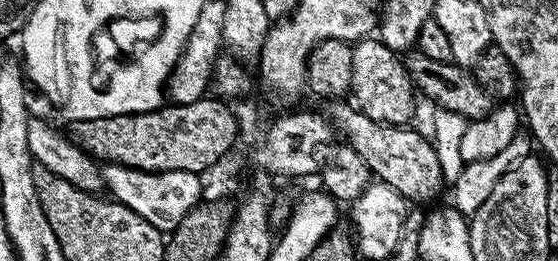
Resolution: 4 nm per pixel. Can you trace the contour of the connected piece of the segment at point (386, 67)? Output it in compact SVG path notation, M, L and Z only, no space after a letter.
M363 39L353 46L352 101L357 110L381 124L406 127L414 117L416 90L403 58L379 39Z

